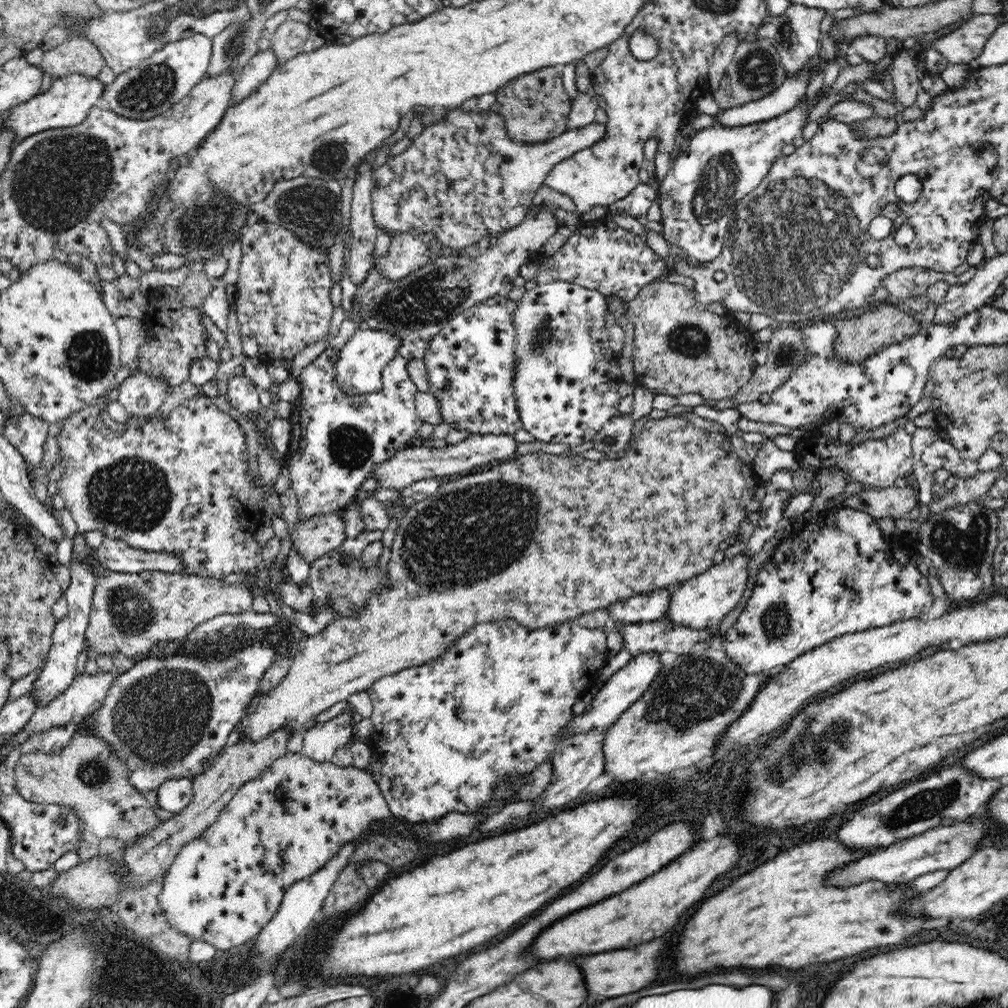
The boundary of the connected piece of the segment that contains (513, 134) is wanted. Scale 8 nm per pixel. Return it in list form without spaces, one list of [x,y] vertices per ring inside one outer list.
[[[547,67],[523,74],[495,91],[496,102],[489,108],[499,112],[506,121],[510,138],[516,142],[544,142],[568,130],[568,119],[573,107],[562,85],[559,67]]]

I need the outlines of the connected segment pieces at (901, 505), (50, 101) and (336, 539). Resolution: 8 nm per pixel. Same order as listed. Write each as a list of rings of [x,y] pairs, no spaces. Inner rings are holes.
[[[896,486],[885,489],[862,490],[846,501],[845,506],[854,510],[863,510],[872,518],[908,519],[917,510],[919,502],[916,488]]]
[[[80,74],[54,79],[47,91],[38,93],[28,102],[19,104],[10,110],[4,117],[2,129],[8,129],[14,135],[14,145],[17,145],[25,138],[45,130],[78,126],[88,116],[90,108],[98,104],[104,88],[105,85],[98,79],[86,78]]]
[[[341,513],[314,514],[296,520],[290,533],[292,547],[308,565],[330,551],[337,551],[344,542],[346,523]]]

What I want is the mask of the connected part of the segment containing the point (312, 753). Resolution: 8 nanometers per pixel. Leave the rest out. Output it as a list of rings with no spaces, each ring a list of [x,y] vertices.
[[[352,708],[332,720],[316,723],[302,734],[304,755],[317,762],[331,762],[336,750],[345,747],[355,738],[352,727]]]

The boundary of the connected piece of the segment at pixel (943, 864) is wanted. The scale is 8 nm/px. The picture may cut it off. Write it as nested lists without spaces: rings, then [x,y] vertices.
[[[974,815],[964,821],[956,821],[952,825],[938,826],[916,836],[900,838],[894,844],[890,844],[888,848],[876,850],[874,854],[866,854],[864,858],[852,862],[852,864],[846,864],[842,868],[836,868],[834,872],[828,872],[826,886],[846,888],[846,886],[858,886],[866,880],[878,880],[878,882],[886,882],[886,884],[892,884],[892,882],[902,884],[902,882],[910,882],[928,872],[951,871],[971,857],[976,851],[976,844],[984,838],[986,830],[990,830],[990,821]]]

